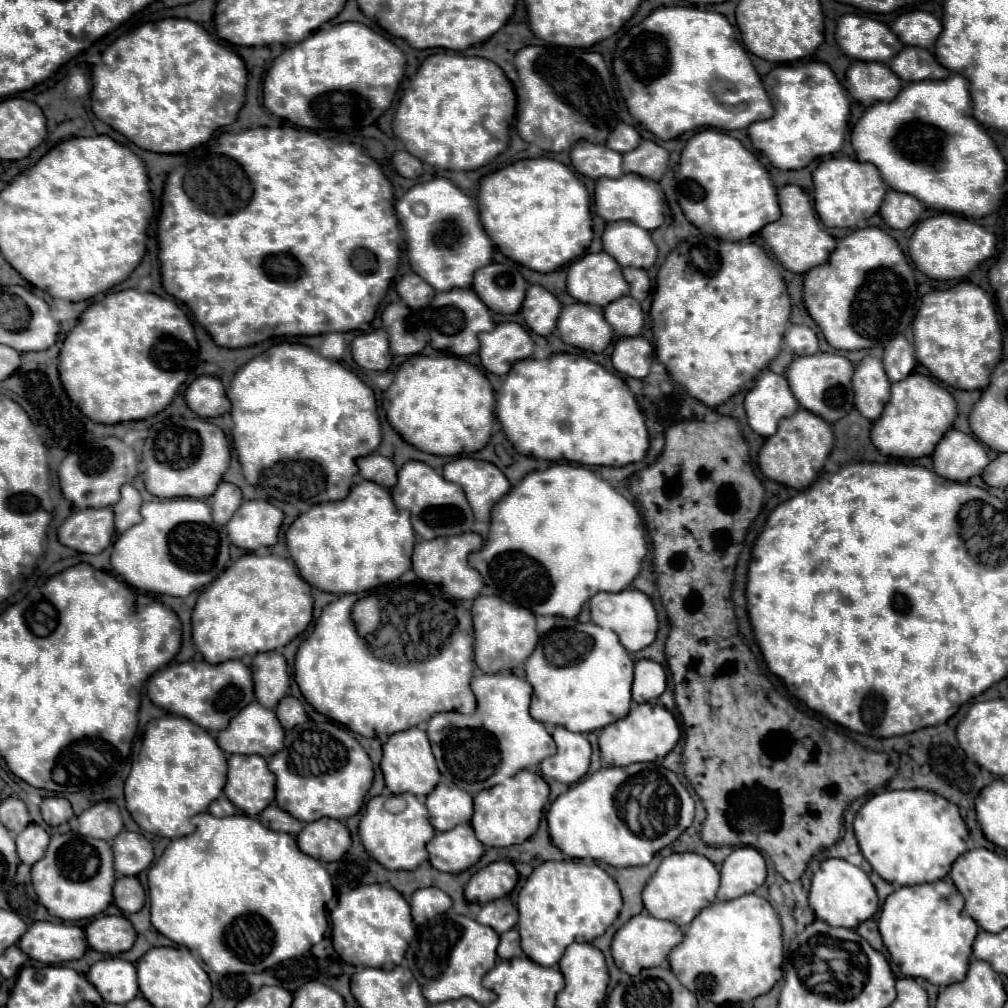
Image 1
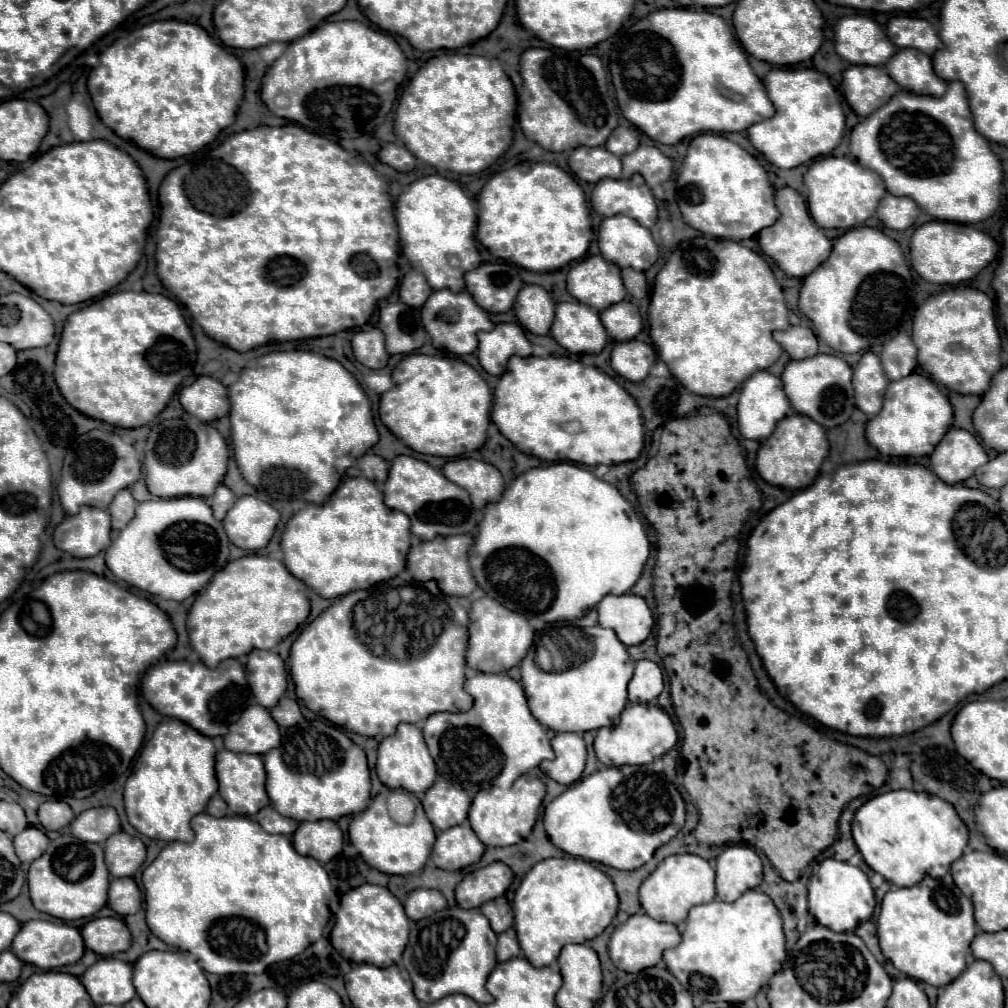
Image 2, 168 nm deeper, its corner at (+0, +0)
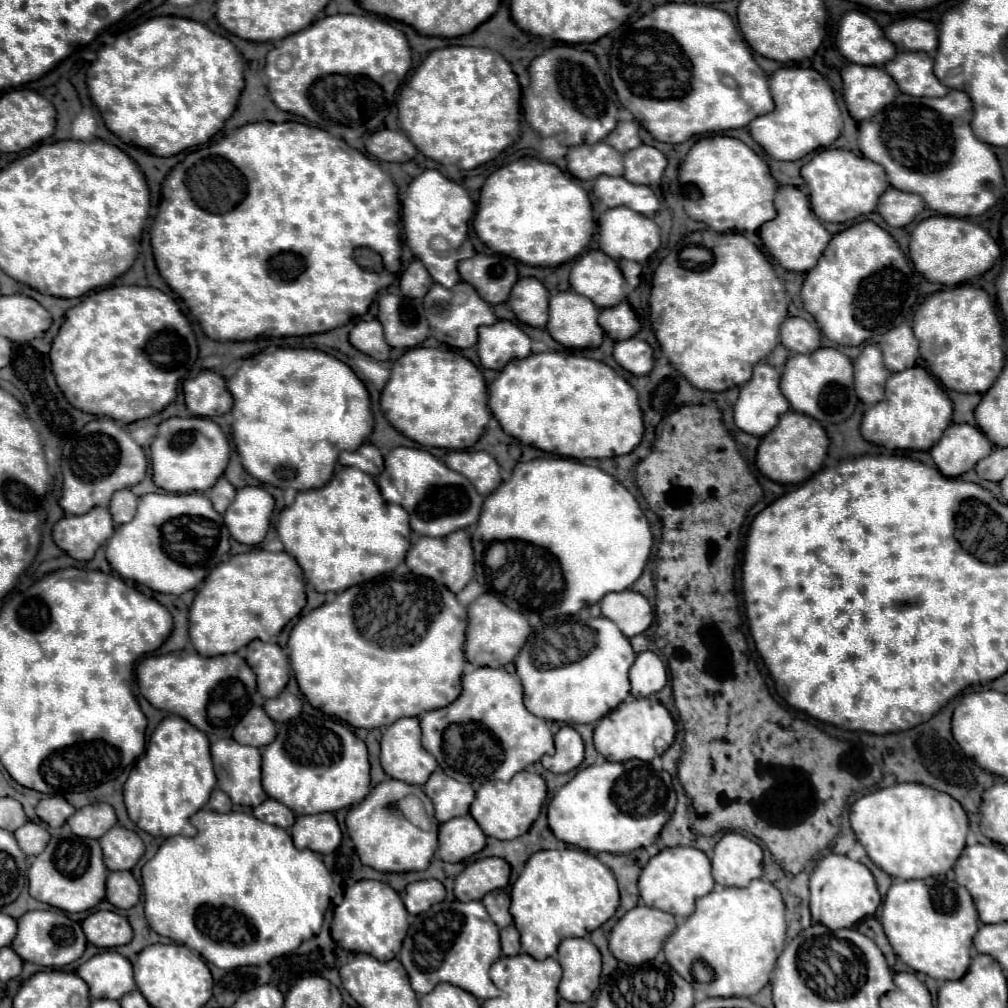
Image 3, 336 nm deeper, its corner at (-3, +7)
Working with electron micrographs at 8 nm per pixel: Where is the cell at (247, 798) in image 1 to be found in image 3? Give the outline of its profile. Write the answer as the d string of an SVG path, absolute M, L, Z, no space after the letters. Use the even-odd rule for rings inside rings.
M221 739L211 745L211 755L213 755L213 765L215 765L217 785L225 793L229 793L233 803L257 807L267 799L267 793L261 785L261 753L259 753L259 749L249 747L249 745L239 745L233 739Z

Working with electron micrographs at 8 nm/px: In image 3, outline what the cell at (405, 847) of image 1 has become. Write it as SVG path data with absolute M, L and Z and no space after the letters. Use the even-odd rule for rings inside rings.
M387 779L371 789L371 793L355 807L349 809L347 813L347 831L349 837L355 843L357 855L363 865L369 865L377 871L385 873L403 873L403 871L423 871L435 849L437 849L437 821L433 817L433 807L431 803L427 805L427 815L433 823L431 831L423 831L415 827L411 821L403 817L403 813L397 807L397 801L403 799L407 793L415 793L419 797L425 797L419 787L407 785L403 781Z

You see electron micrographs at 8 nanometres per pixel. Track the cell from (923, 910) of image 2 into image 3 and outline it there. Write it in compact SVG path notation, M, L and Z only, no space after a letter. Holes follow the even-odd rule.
M939 875L921 881L895 881L883 901L881 923L895 955L911 969L937 981L959 979L967 971L979 919L971 895L953 879Z

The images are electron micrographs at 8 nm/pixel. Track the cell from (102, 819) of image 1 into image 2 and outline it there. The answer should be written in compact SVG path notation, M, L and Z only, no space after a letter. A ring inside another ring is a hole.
M90 808L76 816L70 824L72 836L84 842L102 844L108 836L120 832L120 820L114 808Z

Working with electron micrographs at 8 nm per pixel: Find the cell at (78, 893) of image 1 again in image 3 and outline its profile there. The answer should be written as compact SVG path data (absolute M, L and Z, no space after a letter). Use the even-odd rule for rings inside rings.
M67 825L59 829L49 829L49 833L51 841L29 867L31 897L67 913L93 909L103 901L107 881L107 867L103 865L103 853L99 849L99 841L75 837Z

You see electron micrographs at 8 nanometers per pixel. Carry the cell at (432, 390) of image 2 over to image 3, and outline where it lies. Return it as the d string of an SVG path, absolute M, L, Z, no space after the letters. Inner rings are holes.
M415 347L399 357L391 369L391 379L381 391L381 409L389 423L405 437L413 439L423 447L445 447L445 449L469 449L483 435L487 421L491 419L487 407L487 385L481 371L461 353L451 348Z

